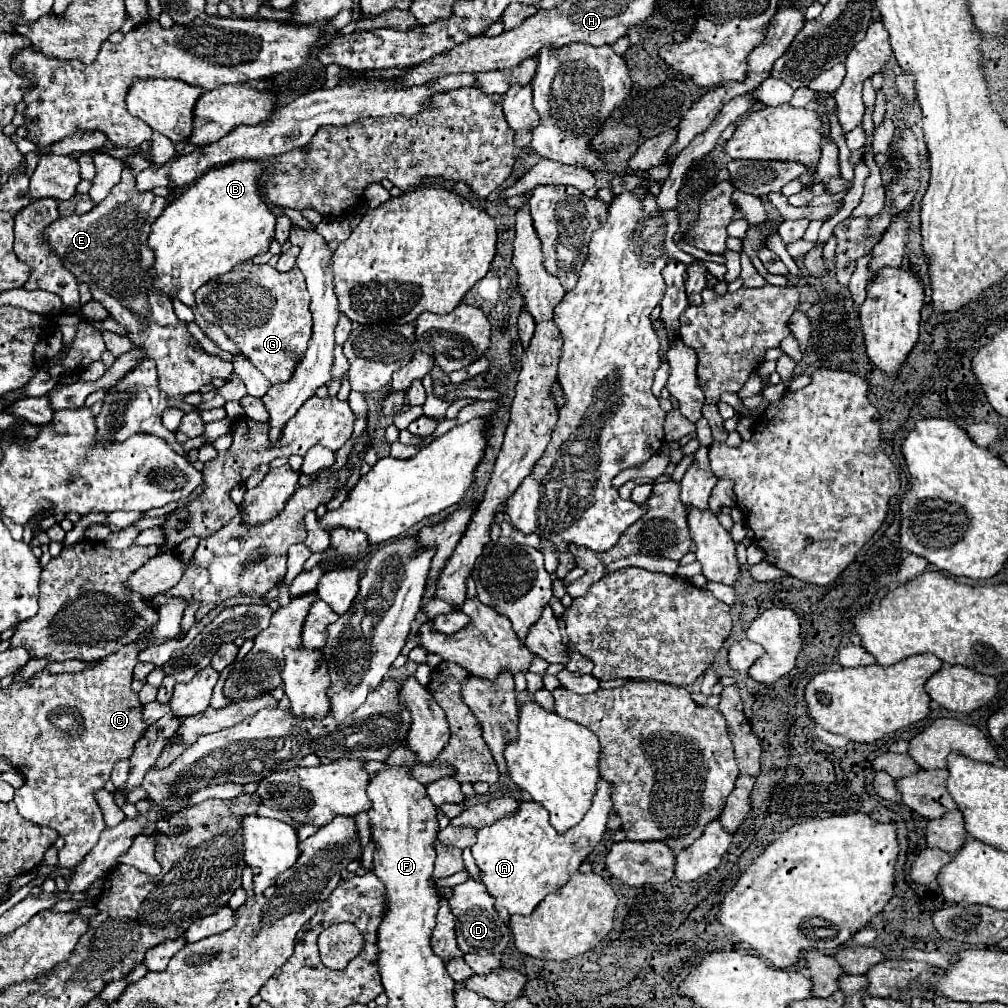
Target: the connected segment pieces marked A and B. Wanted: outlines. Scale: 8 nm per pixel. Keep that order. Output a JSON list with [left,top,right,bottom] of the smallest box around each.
[[471,780,613,916],[149,160,277,308]]

